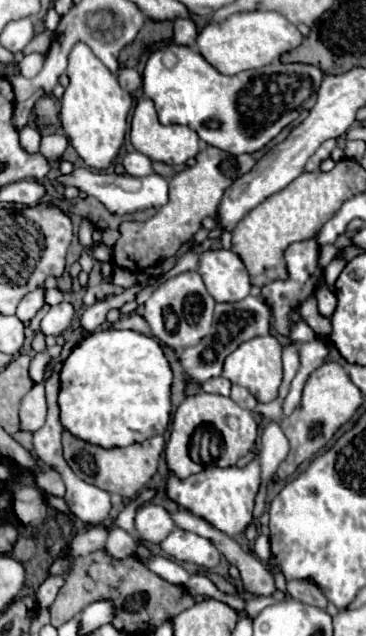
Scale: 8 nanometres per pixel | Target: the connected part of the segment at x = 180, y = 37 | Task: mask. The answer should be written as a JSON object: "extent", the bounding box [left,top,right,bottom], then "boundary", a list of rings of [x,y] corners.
{"extent":[173,17,198,45],"boundary":[[[180,17],[180,19],[174,21],[173,43],[194,45],[196,37],[198,37],[198,29],[196,29],[196,23],[192,19],[182,19]]]}

